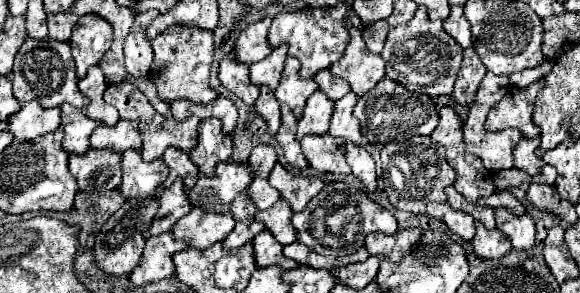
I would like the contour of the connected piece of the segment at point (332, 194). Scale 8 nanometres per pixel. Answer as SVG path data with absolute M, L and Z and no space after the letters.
M346 182L326 184L322 192L308 202L308 208L292 216L292 226L298 232L298 242L306 244L316 254L332 256L332 258L360 250L364 246L364 238L370 232L396 234L398 230L396 218L386 208L372 202L366 192L356 190L354 186L348 186Z

